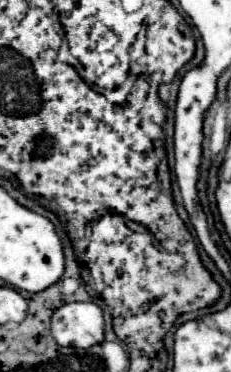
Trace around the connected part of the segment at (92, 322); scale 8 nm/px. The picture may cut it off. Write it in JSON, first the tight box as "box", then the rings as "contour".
{"box":[51,302,105,348],"contour":[[[95,302],[63,304],[51,320],[51,334],[61,346],[91,348],[105,338],[103,310]]]}

